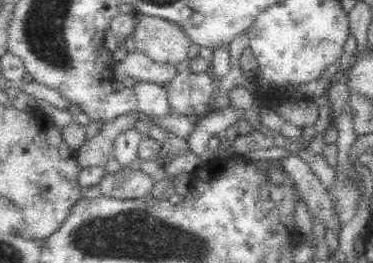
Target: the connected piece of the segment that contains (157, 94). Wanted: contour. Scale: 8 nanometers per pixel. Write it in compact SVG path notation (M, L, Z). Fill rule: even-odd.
M140 82L133 86L138 102L137 110L150 117L166 117L172 109L166 90L157 83Z

